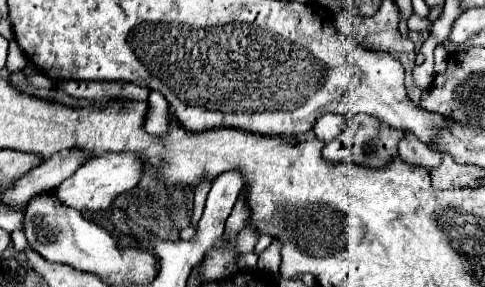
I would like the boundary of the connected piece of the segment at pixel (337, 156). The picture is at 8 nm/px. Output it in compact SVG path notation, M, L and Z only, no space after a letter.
M356 114L356 116L348 116L346 130L334 142L324 146L322 156L324 156L324 160L328 160L332 164L340 164L340 162L344 162L344 146L346 146L346 160L348 162L380 170L380 168L388 166L390 162L394 162L394 158L398 156L396 146L400 144L400 138L404 138L402 130L384 126L384 122L380 122L378 118L372 118L370 114Z

